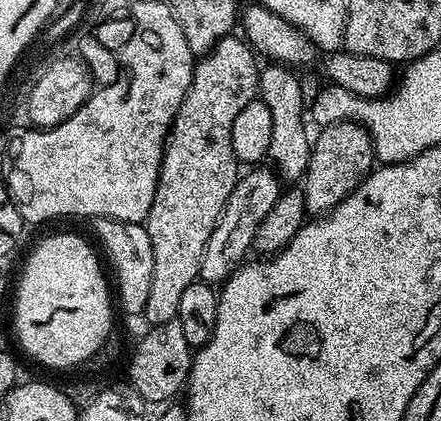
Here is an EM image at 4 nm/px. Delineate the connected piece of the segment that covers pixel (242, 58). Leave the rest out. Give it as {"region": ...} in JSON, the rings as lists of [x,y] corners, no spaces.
{"region":[[[237,37],[222,38],[207,54],[195,61],[192,84],[184,96],[184,104],[180,104],[176,112],[174,123],[170,126],[170,135],[166,138],[156,196],[152,196],[152,208],[144,223],[148,240],[152,240],[152,285],[148,288],[144,311],[144,318],[147,318],[150,326],[159,326],[177,319],[180,296],[187,290],[188,284],[199,281],[204,244],[208,244],[208,236],[212,236],[218,218],[224,212],[224,204],[228,196],[232,196],[232,188],[236,188],[236,180],[240,176],[240,163],[236,152],[232,152],[232,120],[236,120],[244,104],[255,101],[260,62],[255,51],[241,37]]]}

